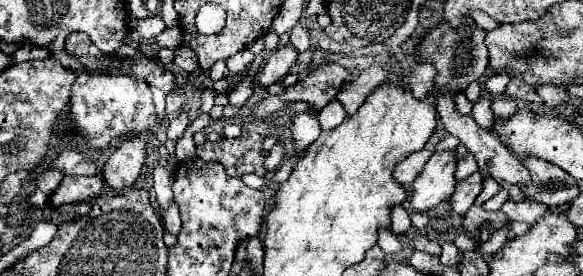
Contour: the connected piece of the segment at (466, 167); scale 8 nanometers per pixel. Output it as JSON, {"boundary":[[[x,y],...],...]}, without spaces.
{"boundary":[[[468,151],[468,153],[464,155],[464,159],[460,159],[460,161],[458,161],[456,181],[462,181],[464,177],[468,177],[468,175],[472,175],[472,173],[476,173],[476,171],[478,171],[478,165],[474,163],[474,155]]]}

